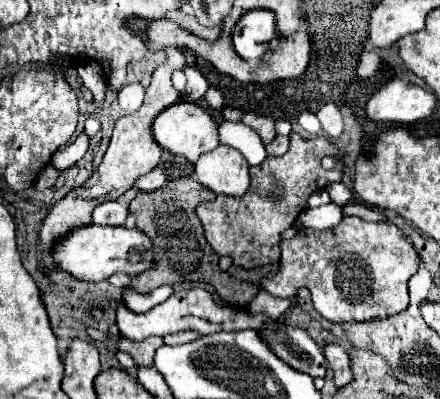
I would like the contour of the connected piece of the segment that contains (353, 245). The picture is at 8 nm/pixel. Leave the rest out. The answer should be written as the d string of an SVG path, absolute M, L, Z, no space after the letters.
M343 217L341 223L331 231L301 229L291 241L281 241L279 273L261 281L263 289L271 295L285 297L293 295L299 287L307 287L313 297L313 305L321 317L333 323L347 321L369 321L375 317L389 317L401 313L409 305L407 281L419 269L419 255L399 227L391 221L369 223L359 217Z

